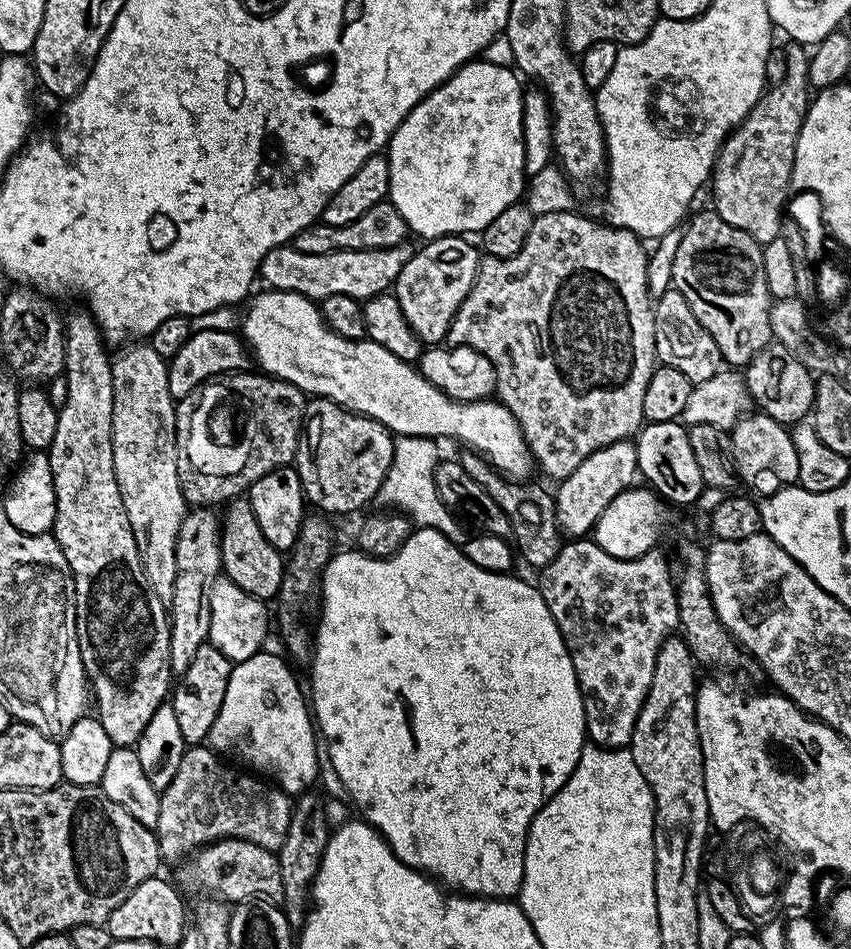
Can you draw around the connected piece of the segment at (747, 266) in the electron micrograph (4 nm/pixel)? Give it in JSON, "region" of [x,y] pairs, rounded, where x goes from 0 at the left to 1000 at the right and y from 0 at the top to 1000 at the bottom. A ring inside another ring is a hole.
{"region":[[[839,221],[823,223],[816,228],[801,240],[797,266],[792,271],[788,302],[797,305],[806,314],[806,318],[811,318],[816,335],[820,335],[820,339],[825,339],[834,356],[839,356],[847,380],[855,386],[878,386],[910,358],[907,353],[910,317],[905,310],[905,301],[900,299],[900,285],[895,280],[898,262],[890,253],[881,251],[881,247],[877,247],[877,242],[858,238],[858,234],[853,234]]]}

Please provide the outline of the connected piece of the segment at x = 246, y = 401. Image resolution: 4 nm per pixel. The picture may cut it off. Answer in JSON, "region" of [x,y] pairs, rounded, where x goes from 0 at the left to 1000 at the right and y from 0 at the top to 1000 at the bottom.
{"region":[[[297,392],[250,398],[207,427],[209,504],[222,532],[255,533],[286,524],[308,499],[347,486],[358,414],[335,400]]]}

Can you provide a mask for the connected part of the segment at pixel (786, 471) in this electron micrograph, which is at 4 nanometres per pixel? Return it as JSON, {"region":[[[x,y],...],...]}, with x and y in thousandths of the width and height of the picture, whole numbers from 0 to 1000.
{"region":[[[897,436],[871,437],[858,452],[863,470],[865,501],[874,506],[894,524],[907,523],[917,514],[934,511],[938,507],[938,476],[933,474],[929,454],[922,448],[910,445],[910,440]]]}

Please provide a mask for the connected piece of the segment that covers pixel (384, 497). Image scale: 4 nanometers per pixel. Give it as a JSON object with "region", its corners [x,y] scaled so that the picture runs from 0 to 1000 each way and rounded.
{"region":[[[471,459],[463,467],[463,483],[458,495],[447,513],[445,530],[461,537],[469,537],[489,554],[506,554],[510,558],[525,562],[522,551],[526,546],[526,535],[517,529],[518,515],[510,508],[515,479],[511,463],[502,459]]]}

